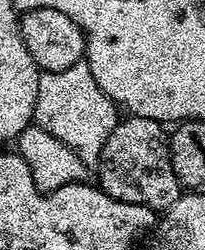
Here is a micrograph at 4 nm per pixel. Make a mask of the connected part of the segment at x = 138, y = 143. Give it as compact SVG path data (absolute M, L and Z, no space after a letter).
M127 115L113 127L112 134L105 140L104 149L100 153L97 171L99 171L97 178L99 188L104 189L113 199L121 199L125 203L137 203L156 211L166 211L169 207L173 207L173 203L177 203L181 195L179 180L177 175L173 175L168 130L160 122L148 117Z

